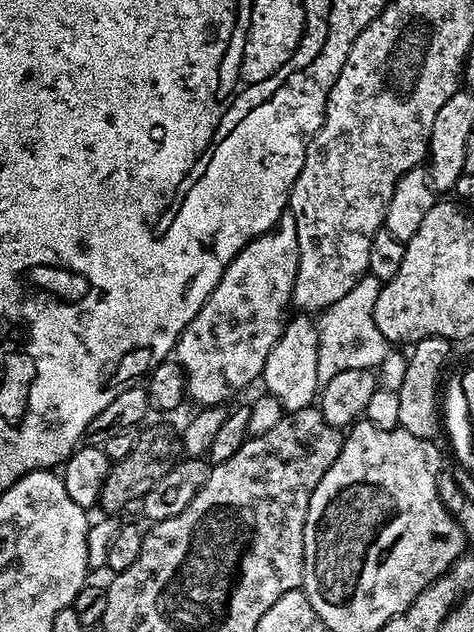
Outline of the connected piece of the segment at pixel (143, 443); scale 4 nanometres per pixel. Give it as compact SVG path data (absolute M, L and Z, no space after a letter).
M145 428L139 431L136 446L132 446L132 451L110 465L110 473L108 478L104 478L104 486L100 490L100 498L97 502L97 507L103 508L103 513L121 514L120 512L124 511L129 504L137 505L142 496L148 494L148 490L152 490L152 486L156 486L156 482L160 482L160 478L164 478L164 474L168 474L168 470L172 470L180 459L180 440L175 433L173 436L166 428Z

